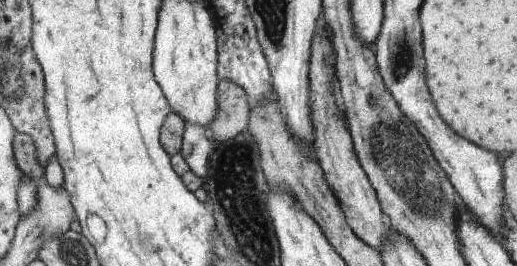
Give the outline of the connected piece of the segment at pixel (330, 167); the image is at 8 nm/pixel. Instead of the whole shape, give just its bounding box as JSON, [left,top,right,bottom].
[309,17,392,248]

